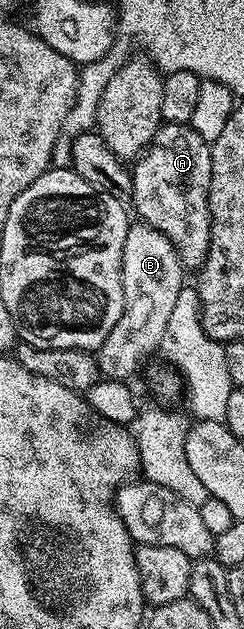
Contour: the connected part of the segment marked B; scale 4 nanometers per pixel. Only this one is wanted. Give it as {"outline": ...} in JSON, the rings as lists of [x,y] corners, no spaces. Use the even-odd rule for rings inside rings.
{"outline":[[[143,223],[129,224],[126,247],[122,247],[124,310],[118,323],[114,323],[114,331],[106,335],[95,354],[96,363],[105,378],[127,382],[139,371],[148,353],[165,344],[178,291],[186,287],[184,276],[185,267],[170,239],[166,239],[162,231]]]}

